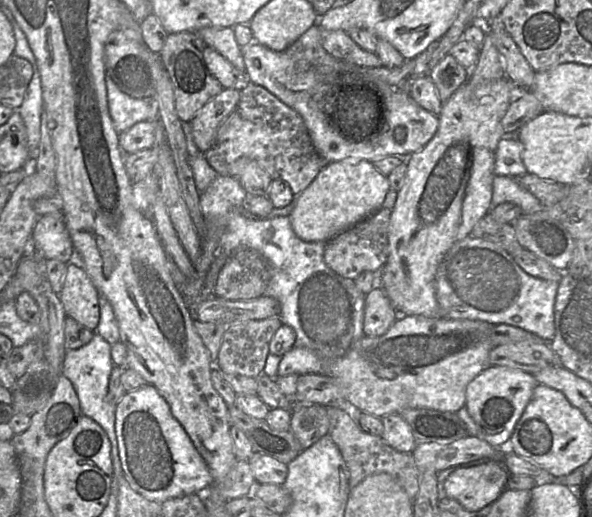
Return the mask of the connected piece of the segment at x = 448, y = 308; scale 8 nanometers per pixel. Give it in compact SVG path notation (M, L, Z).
M471 234L457 241L441 260L435 278L436 299L444 317L479 320L522 328L550 342L555 335L554 305L559 282L535 278L527 274L513 256L499 245Z

